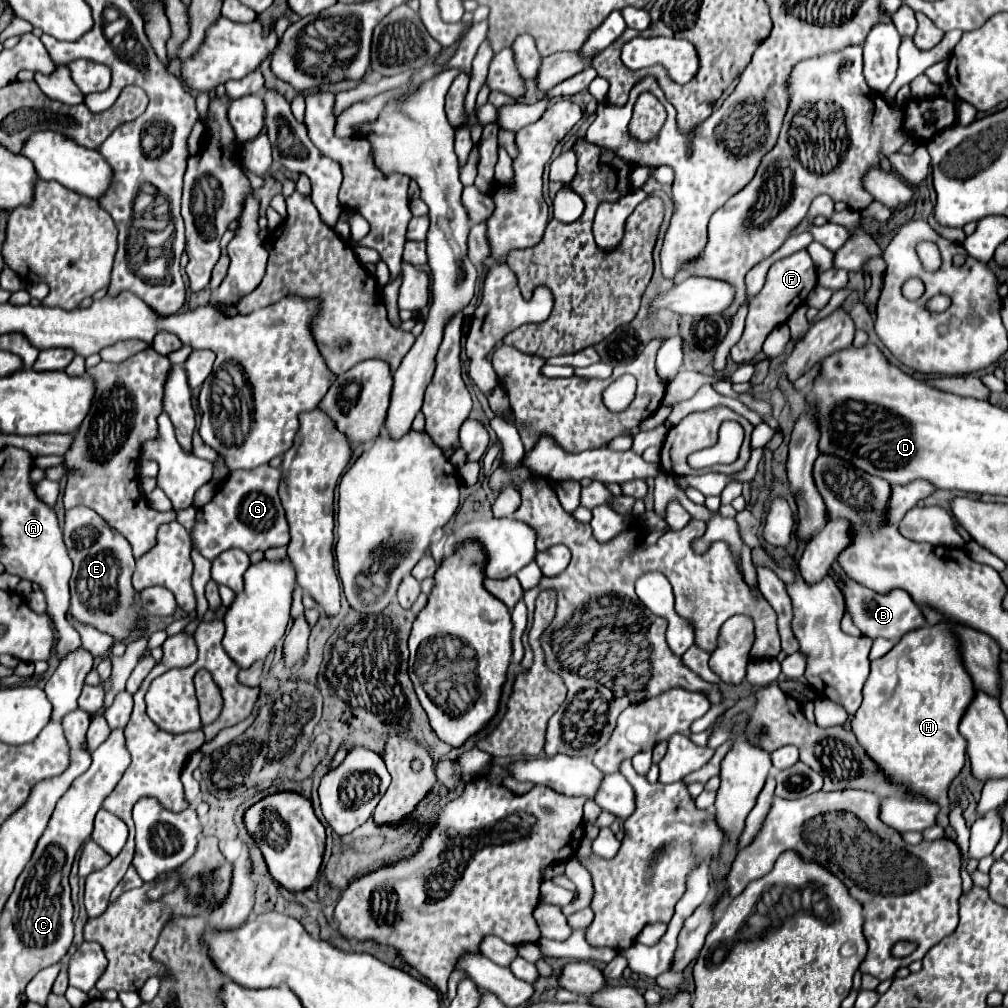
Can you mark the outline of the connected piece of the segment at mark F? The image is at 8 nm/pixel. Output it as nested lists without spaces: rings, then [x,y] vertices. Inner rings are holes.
[[[799,250],[791,256],[775,262],[767,272],[767,280],[765,280],[765,286],[761,288],[761,292],[749,300],[749,314],[745,320],[745,330],[743,330],[741,340],[731,348],[731,358],[737,364],[751,362],[761,352],[761,346],[763,346],[765,338],[769,336],[769,332],[773,328],[777,328],[781,322],[787,322],[787,318],[795,312],[795,308],[805,304],[805,298],[809,296],[809,292],[815,286],[817,286],[817,270],[815,270],[807,250]]]

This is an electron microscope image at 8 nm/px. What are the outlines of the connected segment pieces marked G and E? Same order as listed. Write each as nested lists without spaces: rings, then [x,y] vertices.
[[[267,464],[255,470],[237,470],[229,474],[227,482],[219,488],[215,498],[197,510],[197,526],[193,532],[197,550],[205,558],[215,560],[229,548],[239,548],[251,554],[255,550],[265,552],[273,546],[287,546],[289,526],[279,500],[279,480],[281,472]]]
[[[77,506],[65,512],[63,542],[67,546],[69,558],[73,560],[69,614],[81,624],[89,624],[99,632],[111,634],[119,642],[141,636],[141,632],[147,630],[147,618],[133,610],[137,592],[131,584],[135,558],[131,554],[129,542],[95,510],[85,506]]]

